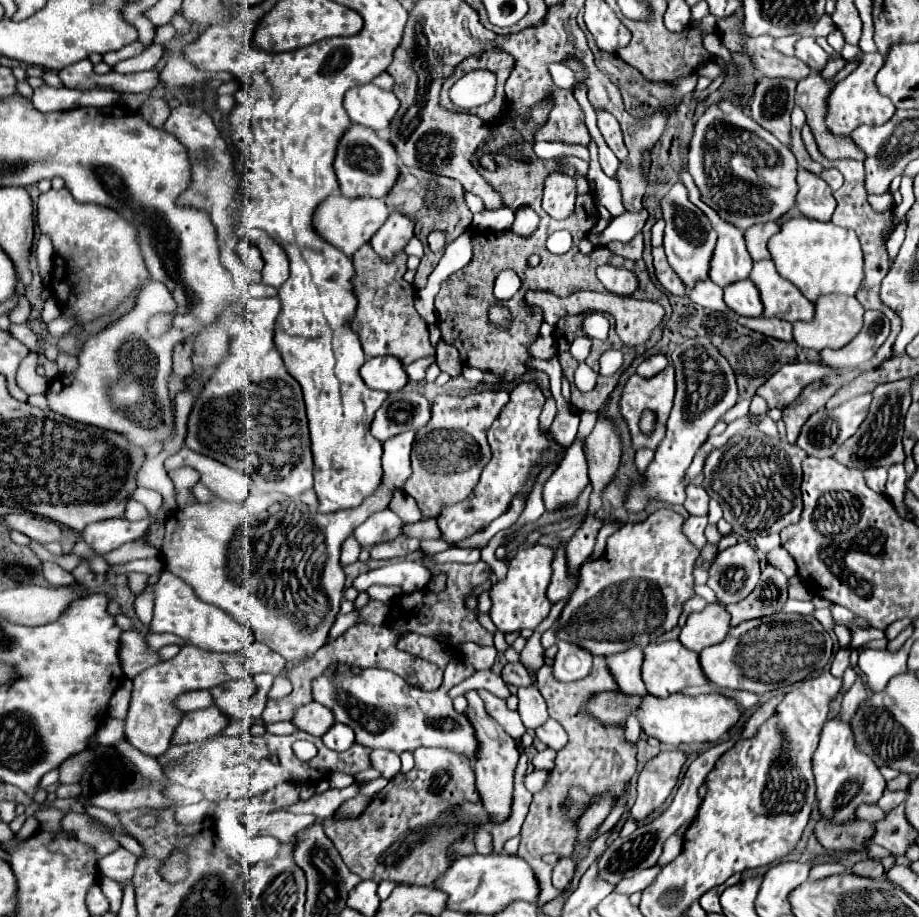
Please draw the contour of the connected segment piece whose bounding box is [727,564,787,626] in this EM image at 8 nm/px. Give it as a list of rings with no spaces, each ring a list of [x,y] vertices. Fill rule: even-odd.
[[[765,564],[757,588],[743,602],[727,606],[727,612],[731,614],[731,624],[737,626],[745,620],[781,612],[785,600],[787,600],[787,576],[779,568]]]

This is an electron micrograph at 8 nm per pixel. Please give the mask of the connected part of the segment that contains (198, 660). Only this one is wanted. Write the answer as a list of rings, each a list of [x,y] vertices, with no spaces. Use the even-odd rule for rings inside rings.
[[[253,642],[249,648],[233,654],[217,654],[207,652],[197,646],[183,646],[181,652],[165,662],[159,662],[141,674],[133,678],[133,698],[129,704],[127,724],[125,724],[125,738],[143,754],[149,756],[161,756],[171,746],[171,736],[175,726],[181,722],[183,712],[179,712],[173,706],[173,700],[189,690],[209,690],[221,682],[243,678],[245,674],[259,674],[269,672],[273,676],[279,676],[285,668],[285,658],[273,652],[269,646],[261,642]]]

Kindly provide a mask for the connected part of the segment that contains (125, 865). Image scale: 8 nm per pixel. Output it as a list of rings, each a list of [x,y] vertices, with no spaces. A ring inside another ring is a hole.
[[[119,848],[117,852],[99,860],[99,870],[101,870],[101,876],[107,876],[117,884],[125,884],[133,878],[135,864],[137,864],[137,858],[129,850]]]

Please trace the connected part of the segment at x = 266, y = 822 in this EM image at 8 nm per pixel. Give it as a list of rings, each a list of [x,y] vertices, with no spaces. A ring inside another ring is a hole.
[[[273,812],[273,814],[267,814],[263,820],[261,820],[261,828],[259,832],[261,834],[269,834],[269,836],[275,836],[279,838],[281,844],[287,844],[293,836],[293,832],[297,834],[299,830],[307,828],[309,824],[313,824],[315,818],[309,816],[309,814],[285,814],[285,812]]]

